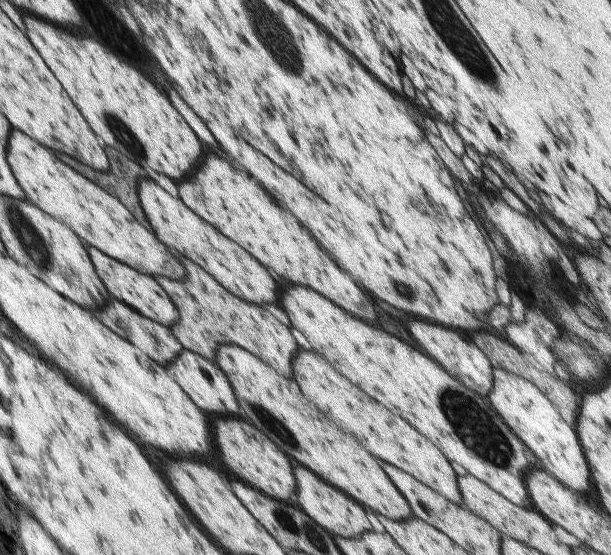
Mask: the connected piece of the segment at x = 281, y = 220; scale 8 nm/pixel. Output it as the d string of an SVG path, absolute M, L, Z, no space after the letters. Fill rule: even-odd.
M207 155L203 165L191 177L177 183L177 193L179 201L193 215L211 225L223 237L235 241L265 269L275 271L279 279L317 291L319 295L341 307L347 315L359 317L361 321L373 321L377 317L363 289L347 273L343 273L327 257L327 253L319 249L307 229L303 229L303 225L299 225L295 217L291 217L291 213L277 207L273 199L249 175L241 173L241 169L235 169L225 159Z

